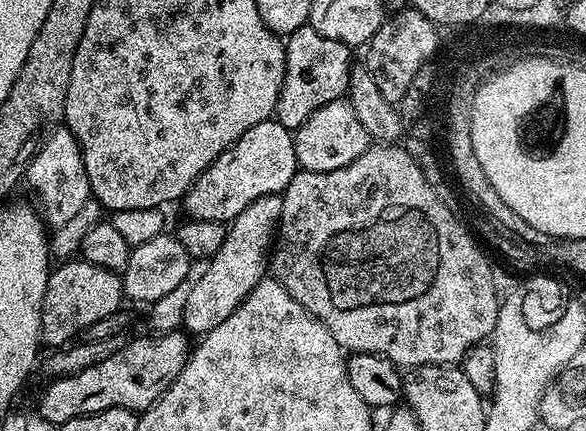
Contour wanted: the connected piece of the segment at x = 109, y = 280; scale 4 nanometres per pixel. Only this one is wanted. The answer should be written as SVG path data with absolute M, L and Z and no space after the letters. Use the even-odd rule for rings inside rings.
M82 257L70 258L58 264L59 268L52 270L47 276L47 288L43 298L43 321L41 324L42 334L48 348L59 349L70 344L76 337L82 336L89 325L101 321L101 317L109 317L114 311L120 310L125 303L123 294L123 281L116 272L109 269L101 269L93 265L88 259Z

